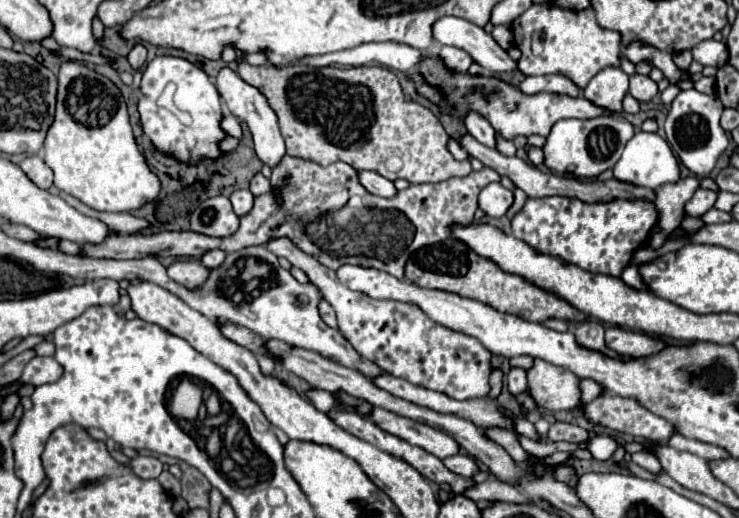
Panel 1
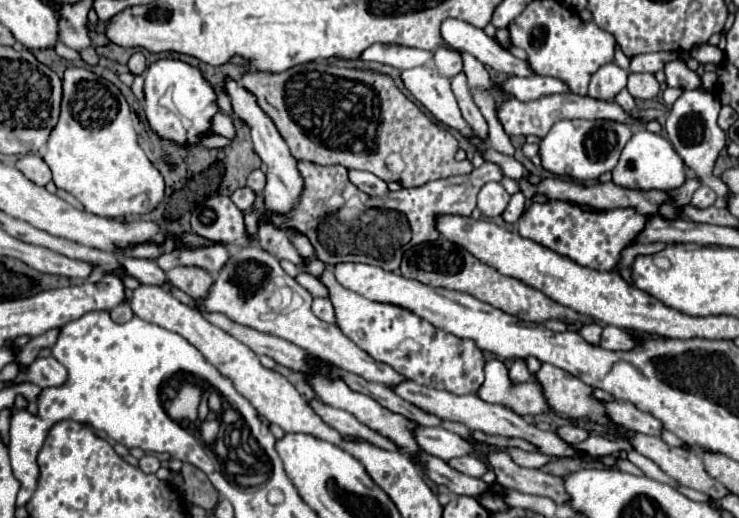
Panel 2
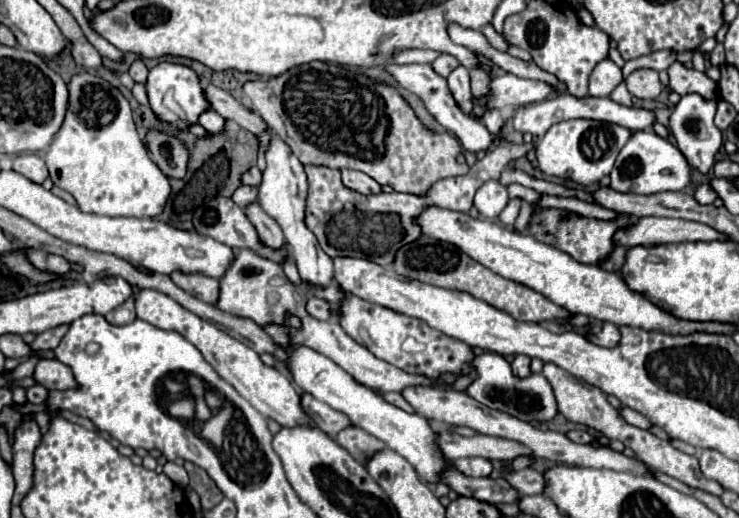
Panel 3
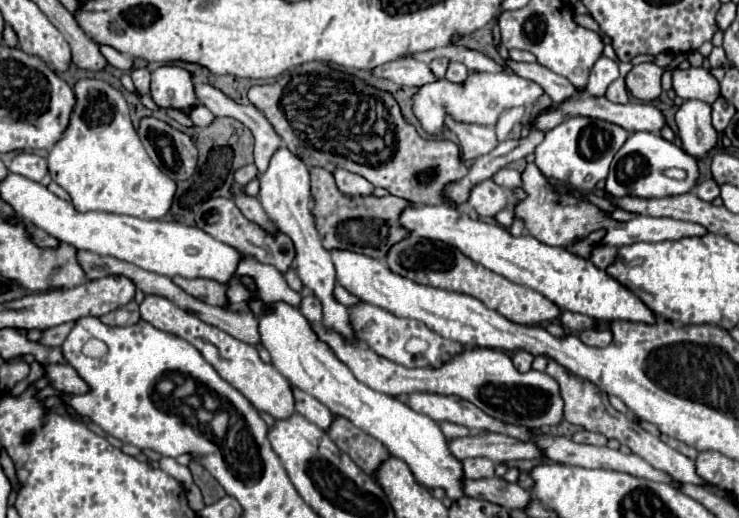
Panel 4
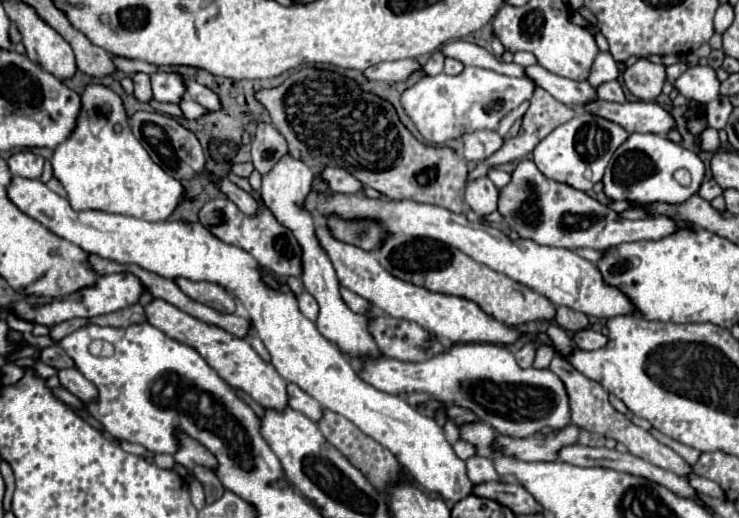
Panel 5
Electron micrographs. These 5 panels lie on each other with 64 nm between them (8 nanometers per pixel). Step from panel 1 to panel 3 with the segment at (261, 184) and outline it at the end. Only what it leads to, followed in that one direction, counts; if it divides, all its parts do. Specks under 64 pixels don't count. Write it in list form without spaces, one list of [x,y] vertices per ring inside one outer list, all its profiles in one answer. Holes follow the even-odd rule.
[[[252,166],[244,176],[242,176],[242,184],[248,184],[248,186],[260,186],[260,180],[262,180],[262,172],[258,170],[258,166]]]

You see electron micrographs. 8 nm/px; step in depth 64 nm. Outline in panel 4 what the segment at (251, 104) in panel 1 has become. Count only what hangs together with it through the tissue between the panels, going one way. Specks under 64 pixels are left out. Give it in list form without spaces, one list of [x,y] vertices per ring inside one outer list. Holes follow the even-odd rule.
[[[280,146],[272,158],[270,158],[270,166],[264,174],[260,174],[260,194],[258,200],[264,208],[264,212],[270,216],[270,220],[278,226],[280,232],[284,232],[292,242],[294,242],[294,268],[302,280],[302,284],[306,288],[310,288],[316,298],[322,302],[322,310],[324,310],[324,320],[322,324],[328,330],[340,332],[346,340],[352,340],[352,326],[348,322],[348,308],[338,304],[332,298],[332,288],[336,284],[336,272],[334,272],[334,264],[330,258],[330,252],[324,250],[324,246],[320,244],[320,236],[314,228],[314,220],[312,220],[312,212],[310,212],[310,178],[308,178],[308,168],[306,164],[296,158],[286,146]]]

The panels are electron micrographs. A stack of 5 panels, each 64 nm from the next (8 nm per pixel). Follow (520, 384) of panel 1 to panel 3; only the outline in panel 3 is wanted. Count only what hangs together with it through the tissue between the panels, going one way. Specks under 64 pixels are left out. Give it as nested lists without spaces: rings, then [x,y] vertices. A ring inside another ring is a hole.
[[[516,356],[512,362],[512,372],[518,378],[530,376],[530,358],[528,356]]]

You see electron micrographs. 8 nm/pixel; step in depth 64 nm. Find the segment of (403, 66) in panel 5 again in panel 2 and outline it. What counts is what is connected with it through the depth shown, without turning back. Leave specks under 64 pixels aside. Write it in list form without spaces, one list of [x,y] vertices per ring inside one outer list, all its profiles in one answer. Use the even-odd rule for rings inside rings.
[[[418,66],[418,68],[404,70],[402,80],[406,88],[414,94],[414,98],[422,102],[438,122],[460,130],[464,136],[470,138],[474,146],[480,144],[480,140],[474,138],[472,130],[468,128],[468,124],[460,114],[450,82],[444,76],[440,76],[432,66]]]

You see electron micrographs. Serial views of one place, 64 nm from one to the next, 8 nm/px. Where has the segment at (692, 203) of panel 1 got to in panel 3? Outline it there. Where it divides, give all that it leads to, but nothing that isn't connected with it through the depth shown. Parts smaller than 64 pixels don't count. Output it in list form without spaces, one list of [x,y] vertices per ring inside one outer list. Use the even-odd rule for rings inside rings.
[[[702,184],[694,190],[694,198],[698,204],[712,204],[716,200],[716,192],[710,188],[710,184]]]

